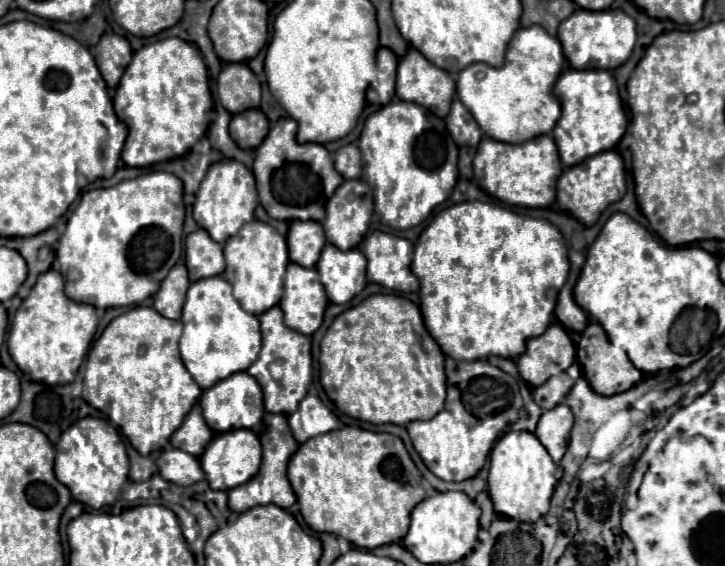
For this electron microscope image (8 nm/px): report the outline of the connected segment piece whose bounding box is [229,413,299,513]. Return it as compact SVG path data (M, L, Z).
M267 413L263 417L263 423L267 425L267 431L261 433L261 445L263 445L261 469L253 479L249 479L249 483L243 483L241 487L235 487L229 491L229 509L235 513L249 511L255 505L277 505L281 509L289 509L297 501L289 481L287 481L287 463L299 445L287 427L285 415L269 415Z

